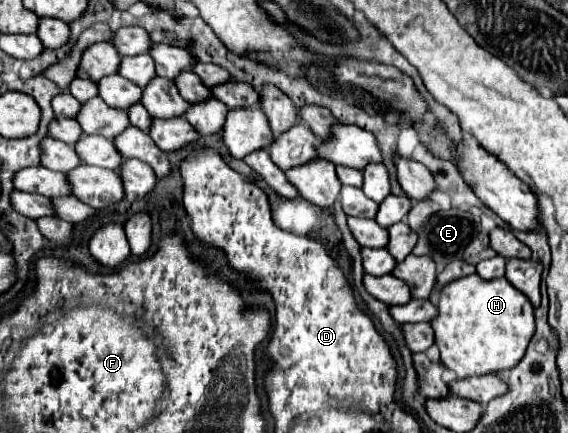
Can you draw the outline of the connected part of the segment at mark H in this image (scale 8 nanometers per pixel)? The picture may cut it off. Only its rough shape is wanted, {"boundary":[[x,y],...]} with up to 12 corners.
{"boundary":[[505,277],[441,289],[431,327],[459,379],[517,365],[535,331]]}

